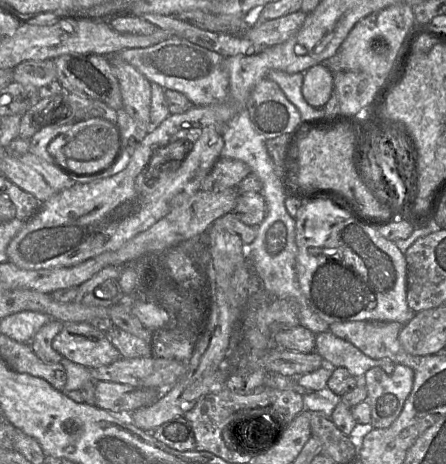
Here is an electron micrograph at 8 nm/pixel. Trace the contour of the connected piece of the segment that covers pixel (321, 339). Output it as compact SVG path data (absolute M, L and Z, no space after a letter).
M330 331L321 332L315 334L315 350L326 363L326 365L332 368L344 367L351 375L355 377L356 386L366 386L366 380L364 374L373 367L380 367L387 374L391 374L394 371L395 363L389 359L372 359L350 342L334 336Z

